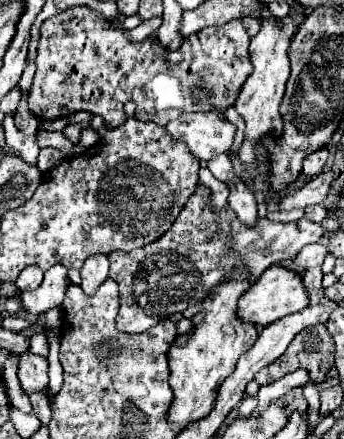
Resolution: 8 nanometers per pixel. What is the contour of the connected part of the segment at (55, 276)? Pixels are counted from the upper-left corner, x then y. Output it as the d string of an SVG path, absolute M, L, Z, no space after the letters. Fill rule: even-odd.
M53 265L45 271L45 279L37 289L19 293L19 301L27 313L41 315L63 303L69 283L71 281L67 277L67 269L63 265Z

